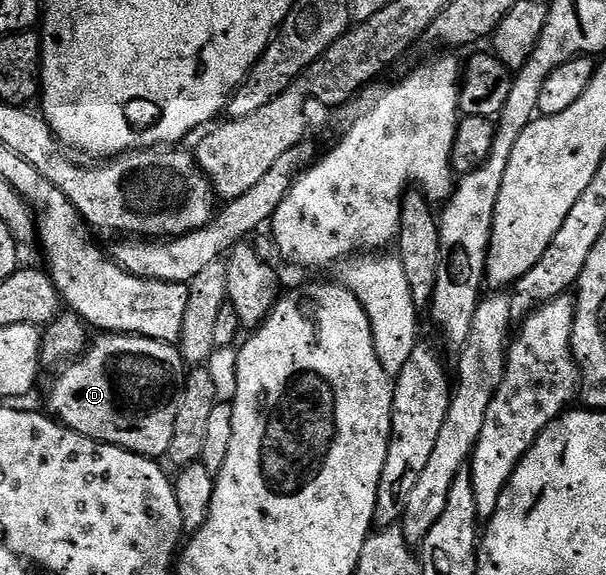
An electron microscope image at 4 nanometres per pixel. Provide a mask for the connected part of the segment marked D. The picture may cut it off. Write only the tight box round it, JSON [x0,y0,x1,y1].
[49,334,187,457]

